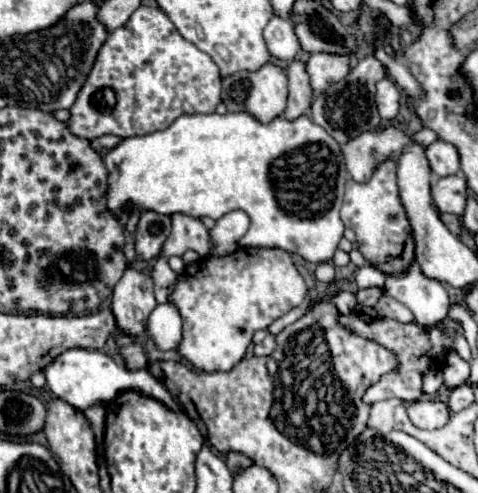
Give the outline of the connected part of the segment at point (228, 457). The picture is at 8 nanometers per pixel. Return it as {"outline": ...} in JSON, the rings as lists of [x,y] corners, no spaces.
{"outline":[[[227,452],[227,454],[225,454],[225,464],[227,464],[231,476],[237,476],[241,470],[249,468],[253,462],[251,462],[249,456],[245,456],[245,454],[241,454],[241,452]]]}

